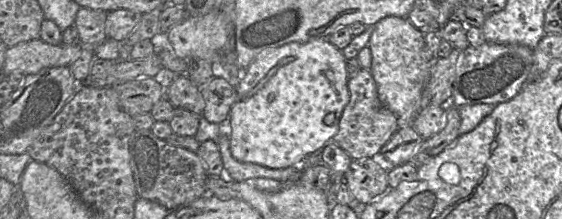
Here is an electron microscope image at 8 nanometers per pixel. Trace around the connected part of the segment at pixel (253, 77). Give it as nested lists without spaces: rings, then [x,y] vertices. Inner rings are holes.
[[[314,38],[307,42],[289,43],[279,48],[266,50],[257,56],[243,71],[240,79],[235,82],[236,99],[223,129],[223,135],[227,135],[230,138],[232,156],[240,162],[255,163],[273,169],[284,169],[301,162],[311,154],[319,154],[326,144],[333,141],[334,136],[338,132],[343,110],[349,102],[346,60],[342,51],[331,44],[326,38]]]

